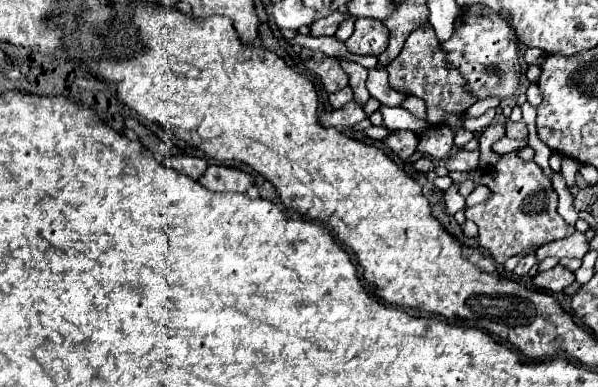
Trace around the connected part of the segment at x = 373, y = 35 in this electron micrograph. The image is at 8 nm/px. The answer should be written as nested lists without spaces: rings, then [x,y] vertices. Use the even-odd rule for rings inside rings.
[[[357,19],[353,35],[345,41],[349,53],[381,55],[389,43],[389,31],[379,19]]]

